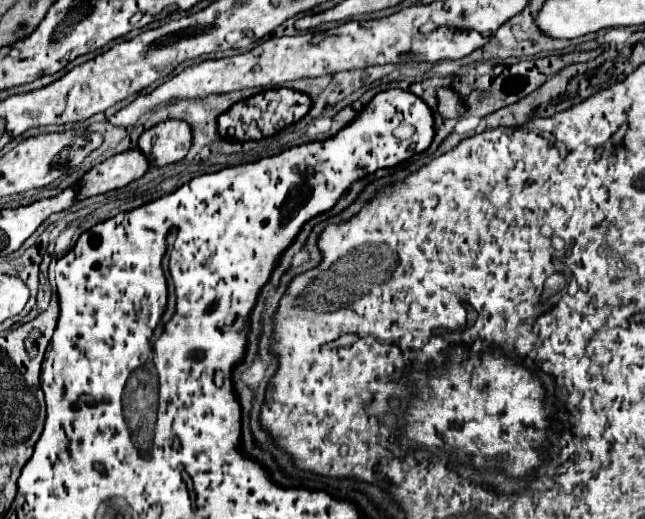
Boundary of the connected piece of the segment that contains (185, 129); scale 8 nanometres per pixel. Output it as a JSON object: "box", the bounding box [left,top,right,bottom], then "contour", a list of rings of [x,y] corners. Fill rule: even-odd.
{"box":[138,120,192,168],"contour":[[[184,120],[160,122],[140,136],[138,148],[154,168],[178,162],[192,148],[192,126]]]}

